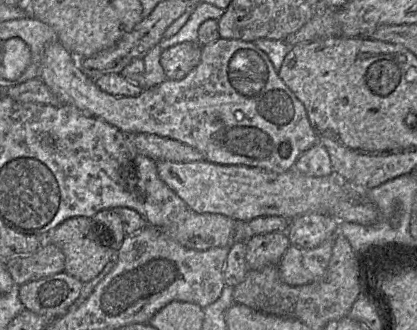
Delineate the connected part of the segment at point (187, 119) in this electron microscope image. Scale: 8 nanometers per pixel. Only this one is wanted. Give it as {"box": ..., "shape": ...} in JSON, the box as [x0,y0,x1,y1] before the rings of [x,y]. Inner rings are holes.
{"box":[39,38,317,173],"shape":[[[219,38],[217,41],[202,46],[201,59],[199,64],[189,72],[181,80],[166,79],[162,83],[144,89],[141,94],[137,96],[115,96],[100,89],[94,80],[90,79],[79,67],[77,58],[69,52],[59,40],[50,42],[43,53],[42,63],[39,78],[49,87],[49,89],[64,103],[76,107],[81,112],[101,118],[111,125],[117,127],[123,132],[140,132],[155,134],[157,136],[166,137],[178,140],[182,143],[190,145],[199,150],[204,159],[222,165],[246,165],[250,167],[257,167],[267,171],[282,173],[294,167],[298,157],[314,146],[317,143],[317,137],[309,122],[304,105],[297,99],[294,93],[286,86],[286,84],[278,76],[277,70],[274,68],[268,55],[262,51],[256,43],[243,41],[239,39],[225,39]],[[284,144],[289,146],[287,151],[284,151]]]}

